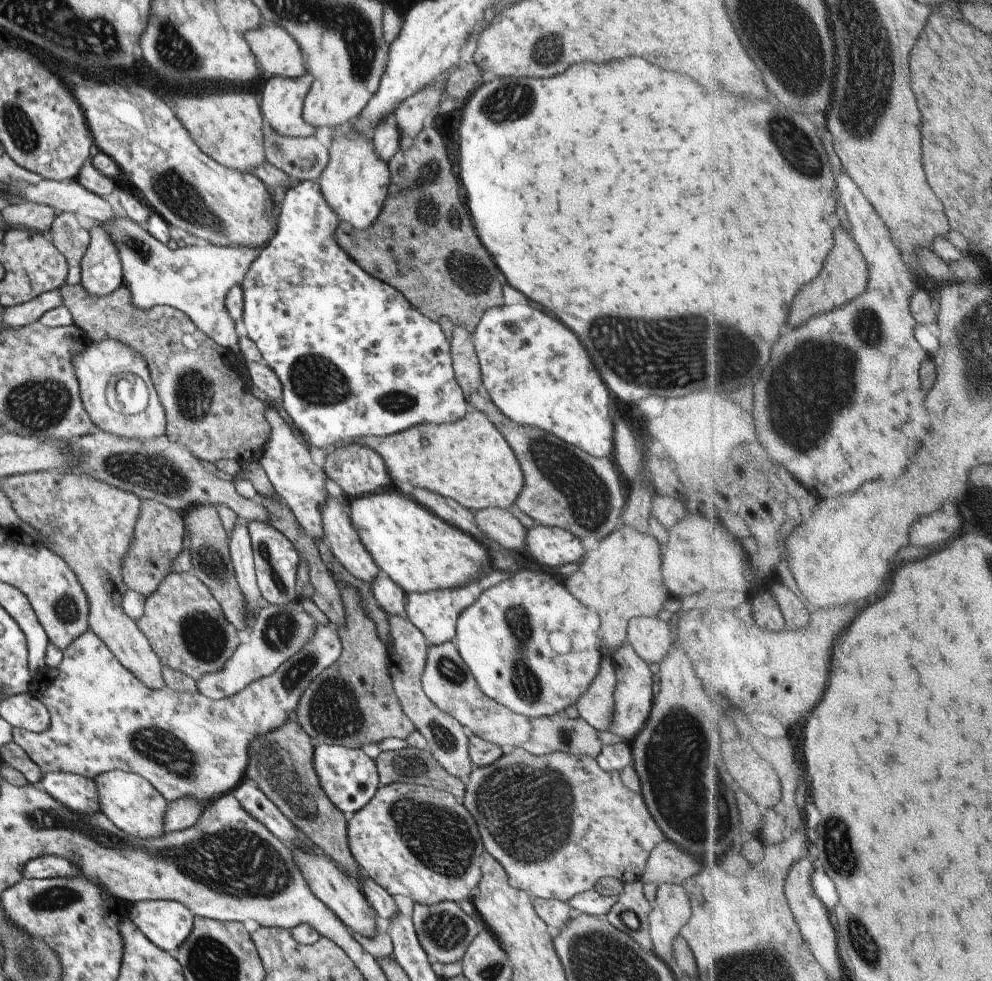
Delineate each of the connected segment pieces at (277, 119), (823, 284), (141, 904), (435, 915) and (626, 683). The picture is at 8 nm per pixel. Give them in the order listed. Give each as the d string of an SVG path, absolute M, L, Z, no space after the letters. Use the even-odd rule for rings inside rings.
M307 72L296 79L276 76L265 81L259 95L265 128L282 137L317 136L319 129L302 119L302 102L311 81L312 76Z
M837 226L835 248L833 248L831 256L827 258L823 272L817 276L817 280L813 284L807 284L807 288L803 288L803 296L799 296L799 300L795 300L793 330L803 329L809 321L814 320L817 316L823 317L825 313L835 311L861 297L867 291L869 284L870 265L867 264L866 257L854 240L851 228L850 231L847 231L845 228Z
M169 900L127 901L127 919L153 944L176 959L179 946L190 936L193 928L191 912Z
M442 901L433 905L413 903L411 918L417 942L431 962L448 964L460 960L467 946L478 934L475 918L465 914L452 901Z
M626 642L613 653L613 664L611 665L613 665L613 676L615 676L615 686L611 692L613 722L609 722L605 732L620 736L624 743L629 744L639 734L639 730L645 726L650 714L654 693L652 674L648 664L639 658Z

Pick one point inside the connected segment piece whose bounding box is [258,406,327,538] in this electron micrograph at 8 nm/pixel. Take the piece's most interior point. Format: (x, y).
(287, 464)

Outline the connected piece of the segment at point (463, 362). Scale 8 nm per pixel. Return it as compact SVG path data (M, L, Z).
M459 324L451 328L450 358L452 372L465 399L481 386L480 370L472 344L472 332Z

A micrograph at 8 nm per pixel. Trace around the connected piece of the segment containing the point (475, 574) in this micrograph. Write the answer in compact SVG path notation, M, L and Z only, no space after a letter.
M392 488L350 499L347 508L351 525L375 567L393 580L404 595L463 588L463 584L471 584L491 566L488 552L479 540L423 510L402 491Z

